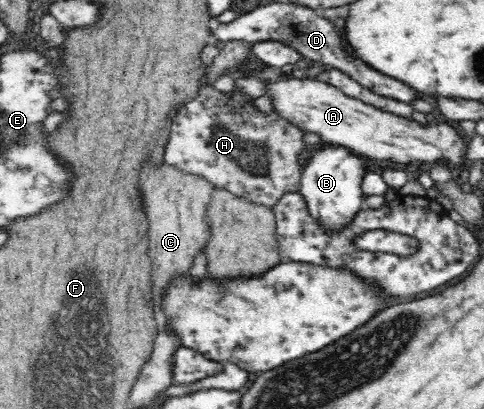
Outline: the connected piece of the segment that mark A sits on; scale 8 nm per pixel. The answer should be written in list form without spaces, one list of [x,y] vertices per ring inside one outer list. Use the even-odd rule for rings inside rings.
[[[254,57],[246,62],[238,63],[237,66],[231,67],[233,72],[242,74],[244,78],[257,78],[265,85],[265,95],[271,100],[272,112],[276,112],[278,116],[290,122],[303,132],[313,132],[317,134],[320,140],[331,145],[343,145],[353,149],[357,154],[364,155],[376,160],[390,160],[401,164],[415,164],[416,162],[436,162],[442,160],[447,163],[449,167],[457,166],[463,163],[465,159],[465,152],[467,152],[468,140],[459,137],[453,127],[446,125],[445,122],[440,125],[421,127],[419,123],[413,119],[401,118],[390,112],[379,110],[374,106],[369,106],[355,98],[350,98],[341,90],[315,81],[307,77],[305,80],[298,80],[295,77],[288,77],[287,70],[277,70],[273,67],[261,66]]]

